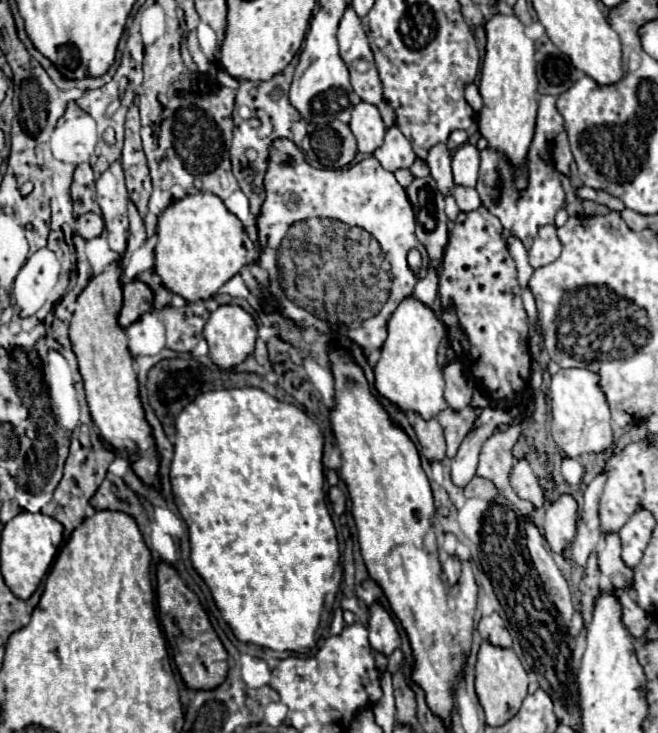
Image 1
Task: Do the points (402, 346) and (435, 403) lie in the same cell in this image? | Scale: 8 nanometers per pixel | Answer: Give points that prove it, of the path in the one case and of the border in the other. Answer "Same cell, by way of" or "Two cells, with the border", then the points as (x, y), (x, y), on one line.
Same cell, by way of (418, 384), (435, 400)

